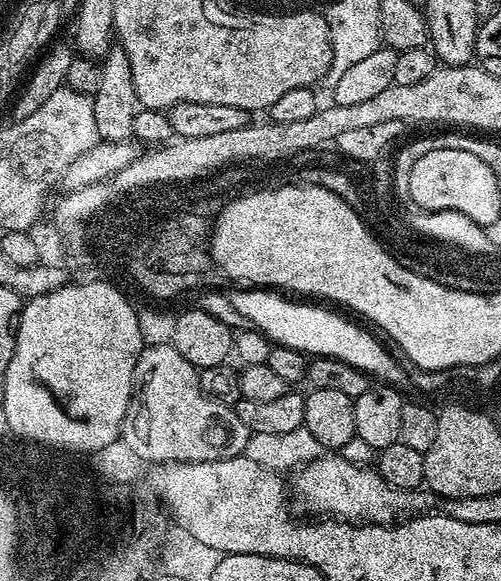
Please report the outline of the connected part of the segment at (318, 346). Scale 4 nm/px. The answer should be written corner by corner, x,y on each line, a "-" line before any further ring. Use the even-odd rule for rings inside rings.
267,288
231,289
218,293
206,292
206,295
204,295
201,300
198,300
198,306
206,313
218,316
230,327
238,328
243,324
248,323
253,329
256,329
265,335
271,343
286,345
289,348
296,349
298,352
308,356
340,358
342,362
347,362
353,368
365,372
365,374
376,380
377,378
380,379
377,381
380,381
389,387
394,387
399,390
406,390
406,388
409,389
411,387
409,376
404,370
404,367
392,357
383,343
378,342
373,338
369,329
360,325
363,327
362,328
326,308
310,306
308,304
311,303
308,302
302,302
306,304
292,302
281,296
283,295
279,291

